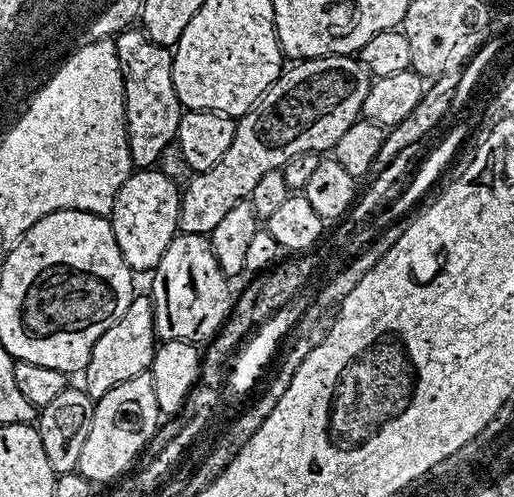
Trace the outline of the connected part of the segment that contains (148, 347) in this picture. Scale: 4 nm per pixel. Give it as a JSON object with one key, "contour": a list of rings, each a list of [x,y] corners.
{"contour":[[[146,295],[135,296],[128,311],[111,329],[104,331],[90,352],[90,361],[84,370],[84,388],[86,393],[95,399],[108,395],[112,387],[120,383],[128,383],[128,379],[141,377],[154,362],[156,334],[154,332],[154,307]]]}

